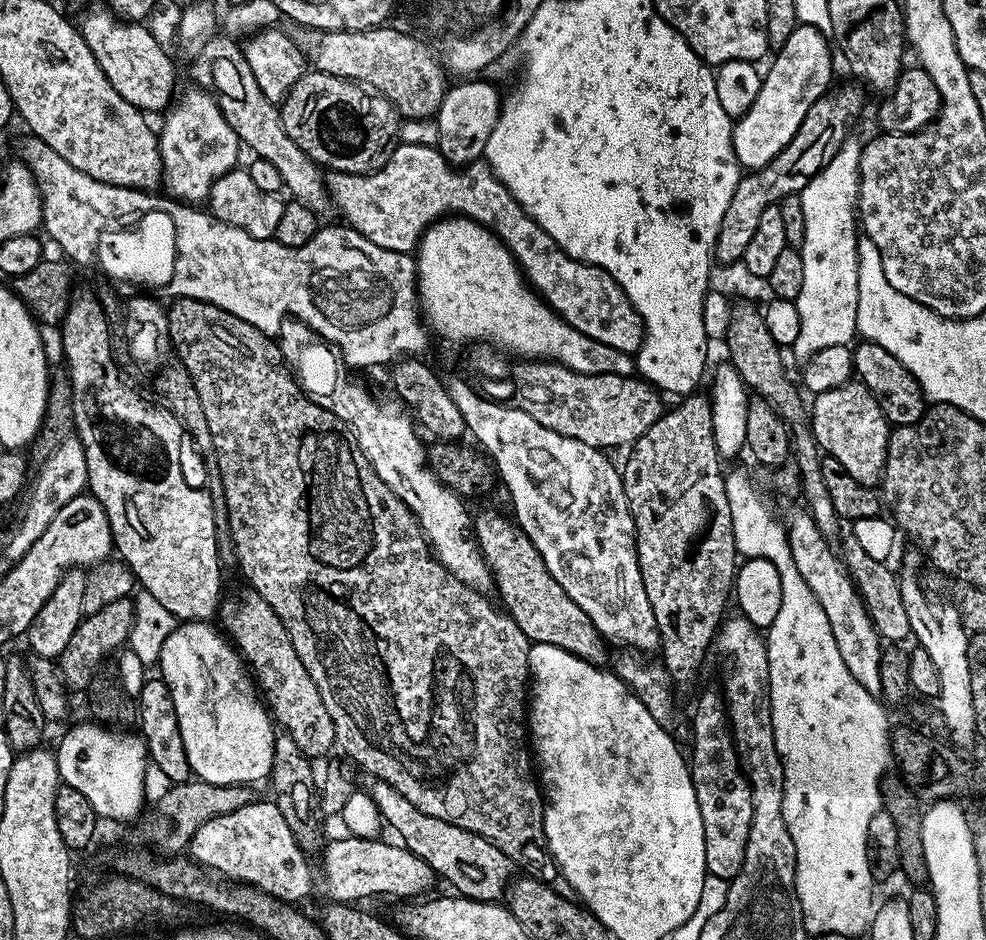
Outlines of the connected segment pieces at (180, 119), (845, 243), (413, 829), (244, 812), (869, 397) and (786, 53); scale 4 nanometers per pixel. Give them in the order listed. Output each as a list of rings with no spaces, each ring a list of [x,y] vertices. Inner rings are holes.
[[[199,86],[191,87],[185,92],[183,89],[167,109],[164,125],[158,128],[158,139],[164,167],[162,184],[168,187],[167,195],[196,206],[207,201],[212,187],[237,167],[242,145],[215,98]]]
[[[855,138],[845,140],[838,154],[834,154],[834,158],[830,158],[825,168],[799,192],[805,218],[805,241],[799,248],[803,265],[802,290],[795,300],[801,329],[798,330],[798,338],[790,347],[790,352],[796,355],[797,361],[800,362],[818,354],[818,350],[826,350],[826,346],[851,345],[852,336],[857,335],[858,270],[861,253],[856,250],[856,232],[858,236],[861,151],[861,141],[858,142]]]
[[[373,779],[371,783],[372,785],[366,788],[366,795],[380,811],[381,821],[387,827],[389,824],[400,835],[399,843],[426,861],[439,879],[441,876],[446,883],[456,887],[453,889],[459,895],[468,896],[472,900],[495,901],[496,892],[505,891],[506,885],[513,879],[513,857],[498,850],[494,842],[470,830],[462,830],[462,826],[442,822],[442,818],[434,818],[430,814],[422,814],[422,810],[418,810],[414,802],[402,798],[402,794],[398,794],[398,790],[394,790],[394,786],[390,786],[386,781]]]
[[[255,802],[225,816],[211,818],[196,831],[188,852],[191,859],[205,869],[229,881],[259,888],[275,900],[300,902],[296,900],[312,892],[309,857],[296,844],[294,834],[290,834],[290,826],[286,826],[286,818],[282,818],[272,802]]]
[[[853,378],[834,390],[815,393],[813,400],[816,401],[810,404],[810,431],[821,453],[838,458],[854,482],[879,485],[887,462],[890,425],[874,394]]]
[[[800,24],[786,39],[785,44],[779,51],[771,57],[772,65],[769,66],[768,72],[763,73],[758,98],[754,98],[754,106],[746,110],[732,125],[732,149],[736,155],[736,163],[744,170],[755,170],[766,166],[773,158],[781,152],[798,134],[798,126],[802,126],[802,118],[806,118],[806,110],[818,102],[818,98],[829,91],[832,80],[832,52],[830,40],[825,33],[819,32],[818,29],[810,27],[809,24]]]

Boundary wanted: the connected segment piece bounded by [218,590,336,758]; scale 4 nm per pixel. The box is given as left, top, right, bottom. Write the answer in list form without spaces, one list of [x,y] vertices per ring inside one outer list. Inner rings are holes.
[[[245,590],[237,596],[223,597],[218,620],[228,627],[227,635],[250,665],[255,683],[275,723],[279,727],[281,724],[286,735],[298,742],[298,750],[302,750],[304,756],[317,758],[326,755],[336,744],[336,727],[322,702],[322,694],[314,682],[309,665],[298,658],[298,650],[294,650],[278,614],[274,614],[271,606],[258,593]]]

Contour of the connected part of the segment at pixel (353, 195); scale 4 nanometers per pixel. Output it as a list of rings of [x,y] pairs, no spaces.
[[[400,142],[388,153],[386,166],[382,166],[377,172],[346,174],[329,171],[324,176],[324,186],[328,190],[328,198],[334,208],[336,204],[337,210],[348,219],[345,220],[347,227],[361,232],[370,242],[374,242],[374,246],[382,246],[386,250],[415,253],[425,230],[437,220],[453,214],[466,216],[475,224],[486,226],[510,250],[510,254],[520,265],[525,280],[540,293],[541,300],[553,312],[557,312],[571,328],[619,352],[625,354],[639,352],[640,345],[644,342],[644,320],[632,307],[632,303],[626,298],[616,279],[606,270],[570,258],[562,251],[554,242],[554,238],[550,238],[550,234],[546,234],[546,230],[542,230],[542,226],[538,226],[538,222],[534,222],[526,214],[526,210],[522,210],[514,194],[510,194],[510,190],[502,186],[502,182],[493,174],[487,162],[473,162],[456,167],[449,164],[439,147],[431,143]]]

